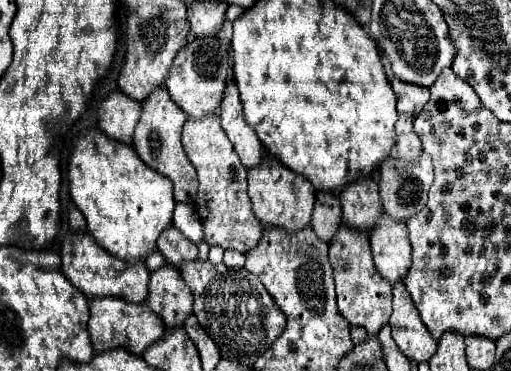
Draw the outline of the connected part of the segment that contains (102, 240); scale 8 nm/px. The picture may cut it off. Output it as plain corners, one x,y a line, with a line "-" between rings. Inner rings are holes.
91,129
77,137
69,161
71,199
87,221
87,231
103,249
123,261
145,261
157,249
157,239
171,225
175,199
173,185
149,169
133,147

